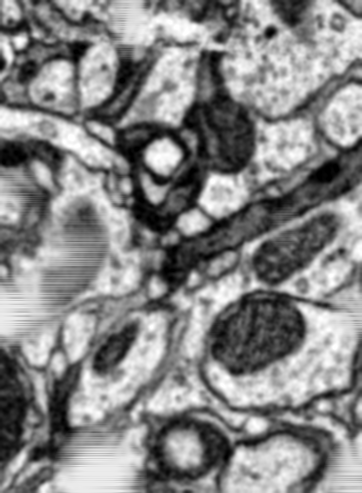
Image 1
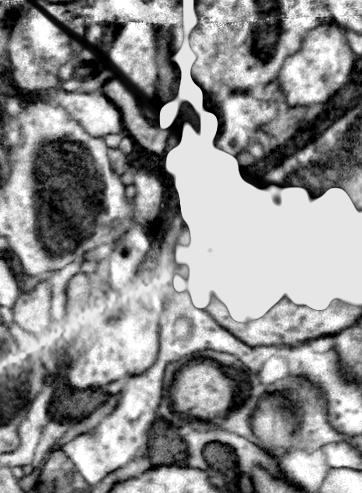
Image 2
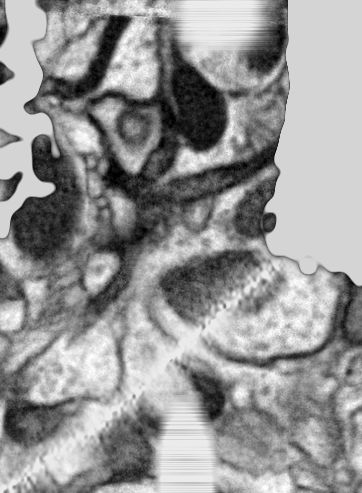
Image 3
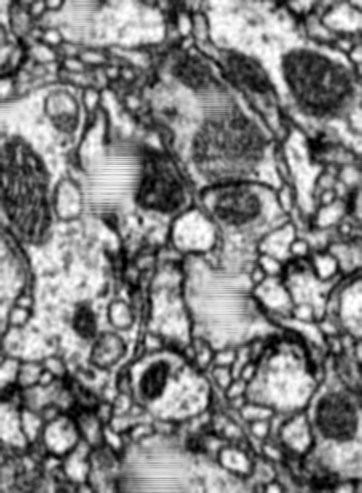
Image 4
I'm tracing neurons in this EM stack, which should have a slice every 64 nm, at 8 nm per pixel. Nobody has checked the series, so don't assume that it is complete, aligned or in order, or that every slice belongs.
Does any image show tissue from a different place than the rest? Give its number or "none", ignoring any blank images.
4

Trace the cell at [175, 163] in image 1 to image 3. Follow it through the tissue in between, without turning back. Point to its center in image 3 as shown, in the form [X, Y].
[134, 127]

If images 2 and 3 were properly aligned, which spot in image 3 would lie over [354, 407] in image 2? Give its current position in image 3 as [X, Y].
[322, 429]

